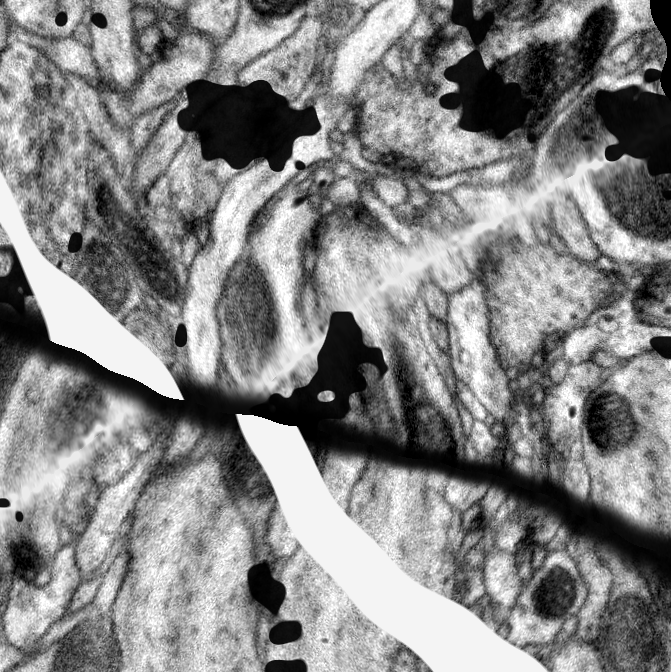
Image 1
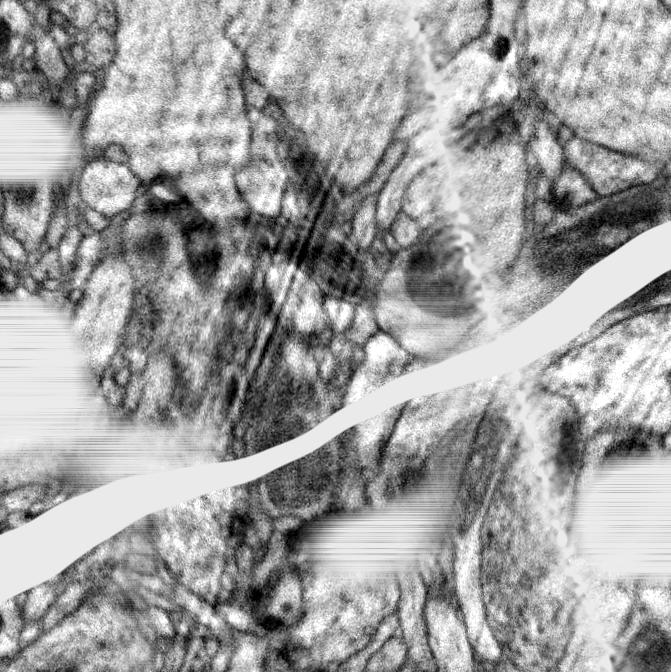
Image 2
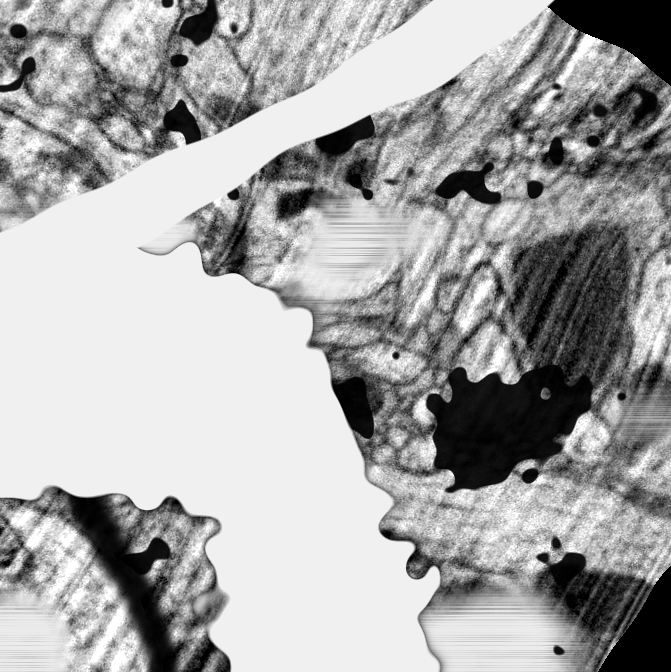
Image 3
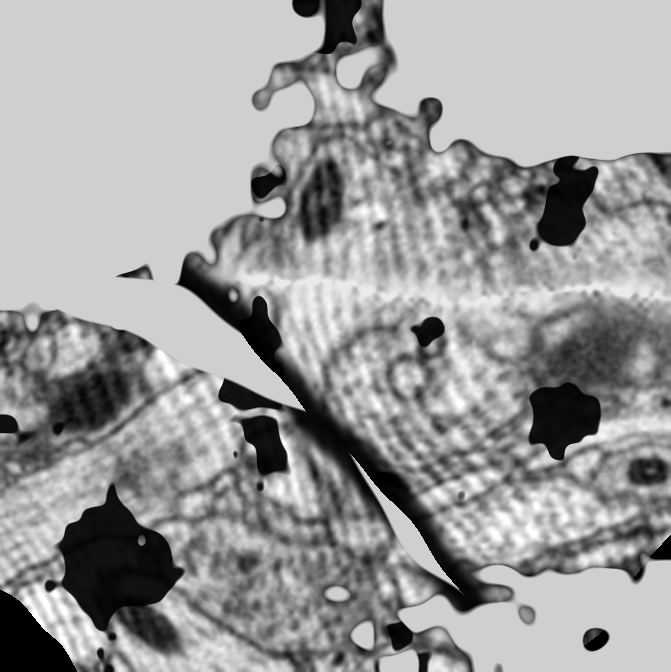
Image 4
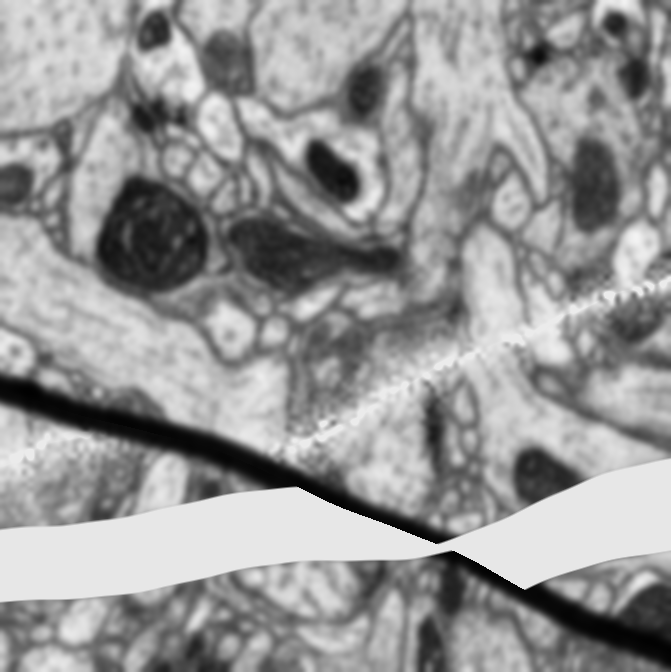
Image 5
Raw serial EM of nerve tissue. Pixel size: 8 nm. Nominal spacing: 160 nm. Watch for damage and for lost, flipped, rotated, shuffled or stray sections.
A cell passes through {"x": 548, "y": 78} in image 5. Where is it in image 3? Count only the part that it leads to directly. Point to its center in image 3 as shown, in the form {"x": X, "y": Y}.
{"x": 574, "y": 269}

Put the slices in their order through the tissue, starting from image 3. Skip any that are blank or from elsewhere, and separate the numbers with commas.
3, 4, 5, 2, 1

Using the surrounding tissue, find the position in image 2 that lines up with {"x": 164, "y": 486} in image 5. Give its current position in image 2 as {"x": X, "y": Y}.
{"x": 440, "y": 585}

